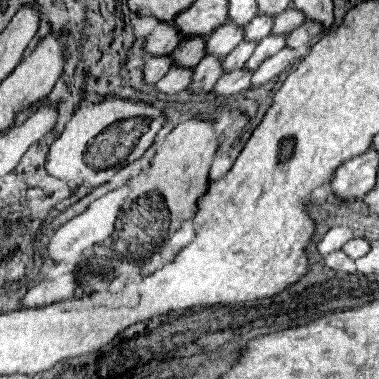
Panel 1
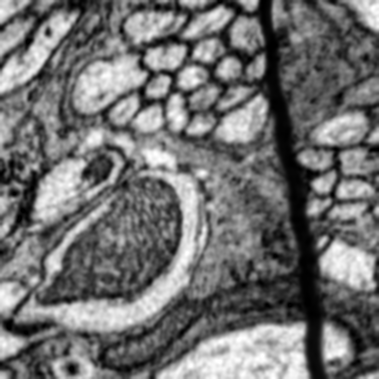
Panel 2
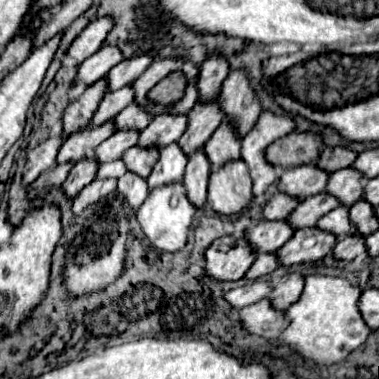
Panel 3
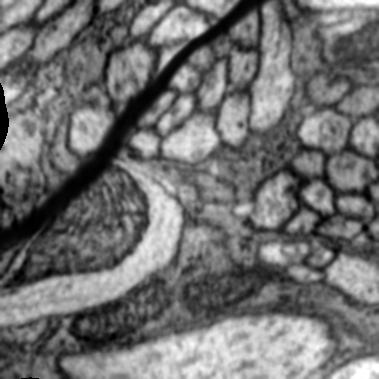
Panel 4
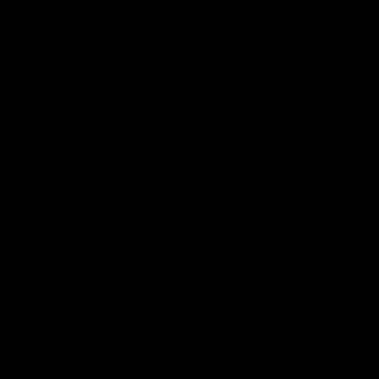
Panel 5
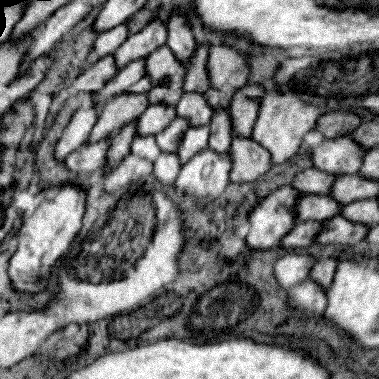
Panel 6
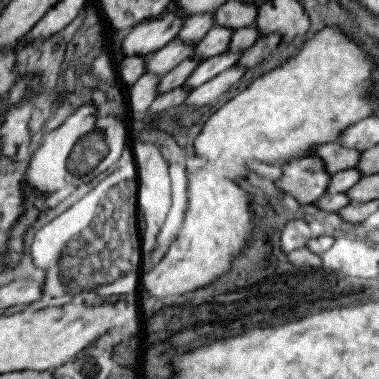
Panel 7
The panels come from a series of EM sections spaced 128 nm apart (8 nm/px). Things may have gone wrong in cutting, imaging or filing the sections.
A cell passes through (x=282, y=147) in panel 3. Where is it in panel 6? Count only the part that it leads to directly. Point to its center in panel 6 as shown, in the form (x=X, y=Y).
(x=333, y=124)

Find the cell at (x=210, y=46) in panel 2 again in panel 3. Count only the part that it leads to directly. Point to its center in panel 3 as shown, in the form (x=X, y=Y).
(x=135, y=117)

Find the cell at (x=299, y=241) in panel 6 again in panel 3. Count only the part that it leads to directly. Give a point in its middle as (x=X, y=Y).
(x=267, y=263)

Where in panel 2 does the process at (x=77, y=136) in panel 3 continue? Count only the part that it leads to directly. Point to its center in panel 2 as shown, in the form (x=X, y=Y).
(x=168, y=57)

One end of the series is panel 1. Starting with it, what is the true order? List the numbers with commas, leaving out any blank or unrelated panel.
1, 7, 2, 4, 6, 3

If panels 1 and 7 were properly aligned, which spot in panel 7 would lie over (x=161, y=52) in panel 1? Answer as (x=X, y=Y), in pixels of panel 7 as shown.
(x=130, y=45)

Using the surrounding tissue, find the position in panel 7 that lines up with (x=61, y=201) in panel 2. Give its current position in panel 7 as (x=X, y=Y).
(x=43, y=199)

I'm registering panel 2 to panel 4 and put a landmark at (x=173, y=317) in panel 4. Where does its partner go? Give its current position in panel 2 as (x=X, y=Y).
(x=194, y=323)

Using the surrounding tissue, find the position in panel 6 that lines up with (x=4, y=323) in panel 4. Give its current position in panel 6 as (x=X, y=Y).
(x=52, y=340)

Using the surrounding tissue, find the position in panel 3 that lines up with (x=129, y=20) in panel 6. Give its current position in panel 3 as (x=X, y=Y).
(x=140, y=21)

